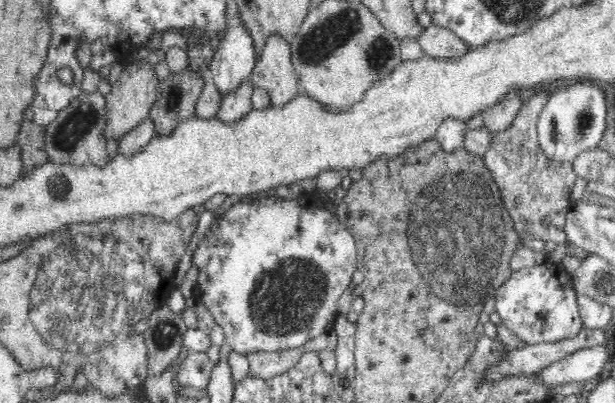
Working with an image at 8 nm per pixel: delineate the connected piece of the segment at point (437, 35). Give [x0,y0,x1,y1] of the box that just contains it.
[416,25,468,58]

